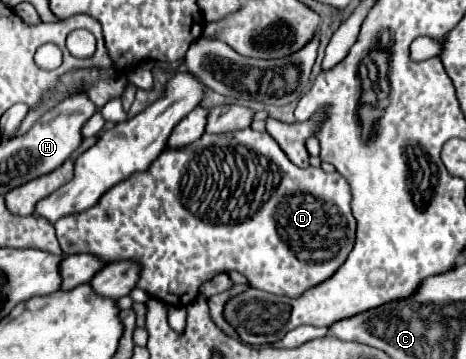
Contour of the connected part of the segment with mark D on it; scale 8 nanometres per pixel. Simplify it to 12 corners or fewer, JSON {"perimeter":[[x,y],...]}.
{"perimeter":[[266,132],[166,148],[64,254],[142,266],[184,308],[214,274],[302,296],[354,246],[350,186]]}

